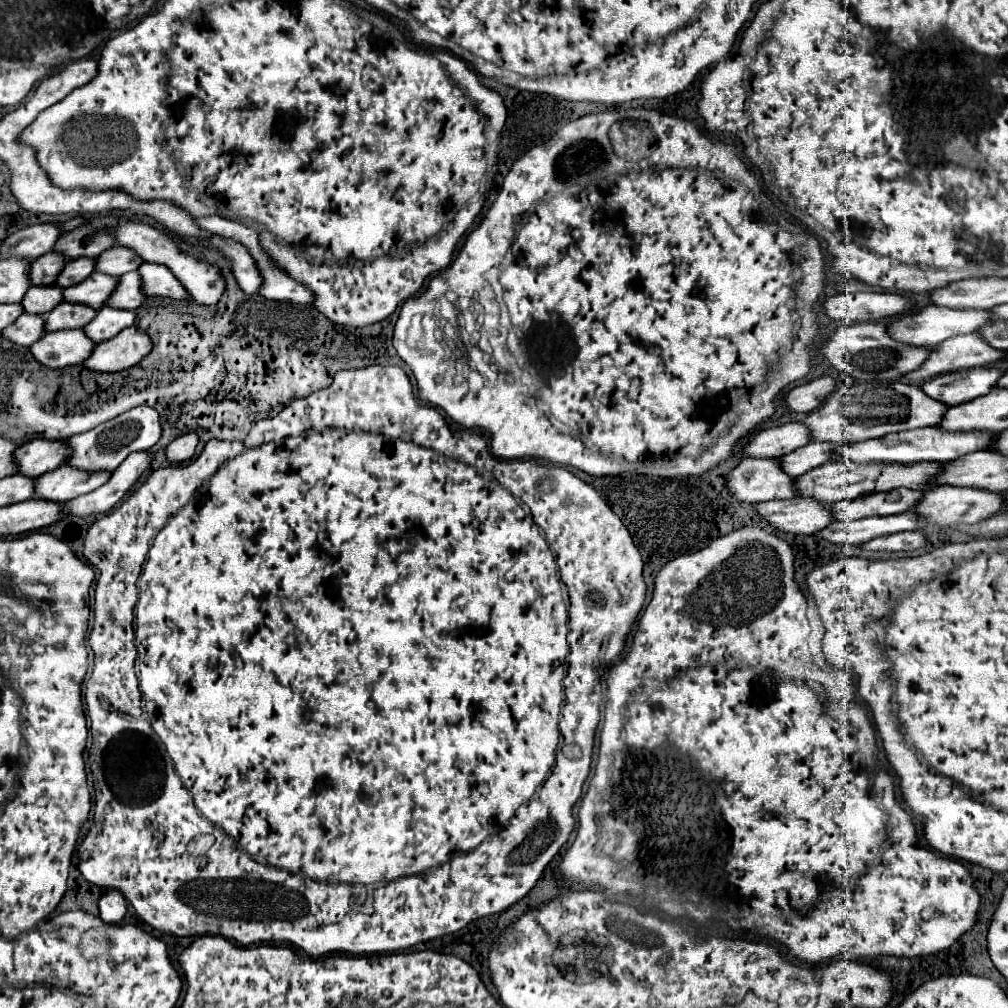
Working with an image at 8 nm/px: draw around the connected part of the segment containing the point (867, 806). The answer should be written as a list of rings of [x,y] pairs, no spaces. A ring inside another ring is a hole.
[[[759,526],[739,528],[727,536],[713,540],[709,546],[697,550],[695,554],[685,554],[667,562],[659,570],[659,574],[655,576],[651,602],[637,620],[637,630],[633,634],[631,646],[627,648],[625,656],[607,670],[605,676],[607,702],[600,733],[598,763],[588,792],[579,808],[577,838],[563,854],[563,860],[559,864],[561,876],[567,882],[583,884],[587,888],[591,886],[601,888],[607,896],[621,892],[629,894],[645,892],[651,900],[647,904],[663,910],[669,916],[687,916],[701,924],[709,920],[721,920],[727,922],[731,928],[743,924],[745,928],[757,930],[761,936],[765,934],[765,938],[780,943],[791,956],[807,964],[819,964],[823,960],[837,957],[847,960],[873,960],[877,956],[913,958],[913,956],[939,954],[951,948],[977,922],[981,898],[973,886],[973,876],[961,862],[941,856],[929,846],[919,846],[919,842],[915,840],[917,830],[912,813],[903,810],[898,801],[893,806],[895,798],[893,782],[889,784],[889,788],[883,782],[881,794],[873,792],[875,788],[871,776],[865,788],[857,786],[855,780],[859,772],[857,766],[851,762],[851,756],[859,750],[855,740],[857,728],[849,722],[843,708],[843,700],[853,702],[857,688],[853,684],[851,672],[825,664],[822,652],[822,640],[825,634],[822,632],[825,632],[825,627],[818,612],[817,616],[809,616],[807,605],[807,598],[803,596],[803,592],[795,582],[793,550],[781,538],[775,538],[775,534],[769,534]],[[649,680],[651,686],[663,686],[663,690],[659,688],[649,690],[647,686]],[[615,764],[621,764],[619,782],[613,782],[617,778],[613,770]],[[883,796],[887,798],[887,806],[891,810],[895,808],[893,818],[889,818],[889,814],[881,808]],[[853,882],[855,882],[855,896],[851,890]],[[759,916],[765,916],[765,926],[763,926],[765,930],[761,930],[759,920],[755,920]],[[777,918],[781,920],[781,928],[773,926]]]

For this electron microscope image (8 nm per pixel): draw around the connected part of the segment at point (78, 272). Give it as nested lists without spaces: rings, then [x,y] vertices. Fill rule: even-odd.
[[[77,258],[77,260],[69,260],[63,270],[59,272],[55,284],[61,286],[61,288],[67,288],[67,286],[73,286],[77,282],[83,282],[89,274],[93,272],[93,258]]]

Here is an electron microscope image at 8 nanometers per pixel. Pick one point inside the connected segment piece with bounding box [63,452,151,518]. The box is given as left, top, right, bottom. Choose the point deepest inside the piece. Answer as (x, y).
(101, 500)

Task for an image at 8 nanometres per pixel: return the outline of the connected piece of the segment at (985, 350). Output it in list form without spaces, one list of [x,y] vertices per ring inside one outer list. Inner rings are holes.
[[[965,334],[949,338],[929,350],[927,360],[913,372],[905,374],[909,382],[925,382],[945,372],[957,372],[965,368],[991,366],[1003,358],[1003,350],[993,350],[979,334]]]

